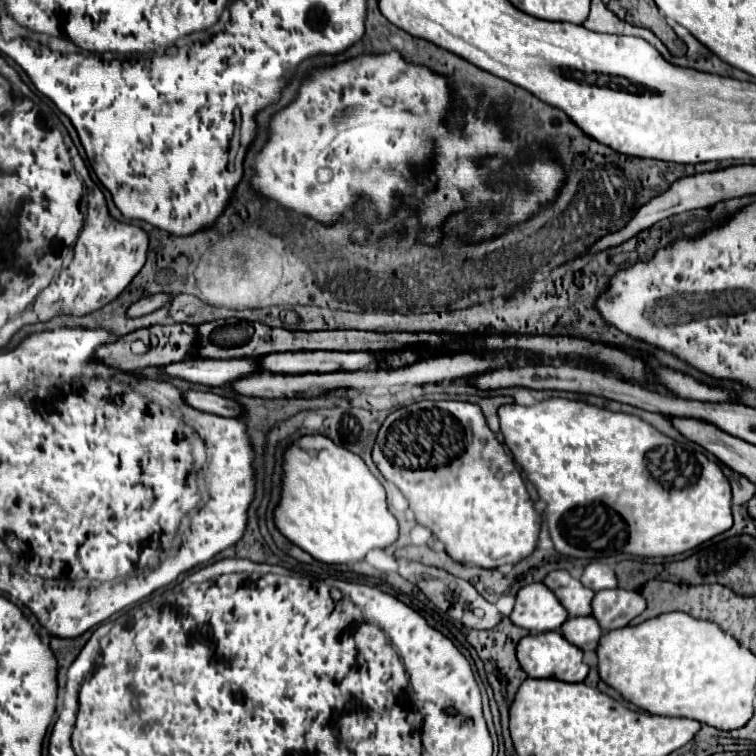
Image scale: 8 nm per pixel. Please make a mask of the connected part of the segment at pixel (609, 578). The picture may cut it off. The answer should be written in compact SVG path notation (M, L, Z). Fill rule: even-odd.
M592 562L584 568L584 574L580 578L580 582L588 588L592 588L594 592L604 590L604 588L616 588L618 586L618 578L614 574L614 570L608 564L602 562Z

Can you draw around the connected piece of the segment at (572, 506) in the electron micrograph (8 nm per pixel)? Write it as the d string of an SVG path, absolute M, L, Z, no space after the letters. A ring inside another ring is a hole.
M550 398L534 406L506 404L500 406L498 416L504 442L546 502L548 530L554 548L564 556L676 556L732 528L732 492L720 466L702 452L688 454L684 442L662 434L638 416L568 398Z

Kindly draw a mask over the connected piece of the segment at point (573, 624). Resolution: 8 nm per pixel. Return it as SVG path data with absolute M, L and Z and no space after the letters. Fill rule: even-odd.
M578 616L566 620L566 624L562 626L562 634L570 644L586 652L598 648L598 642L602 638L602 628L594 616Z

